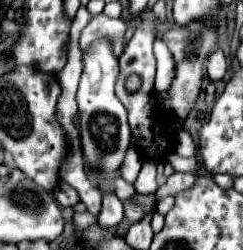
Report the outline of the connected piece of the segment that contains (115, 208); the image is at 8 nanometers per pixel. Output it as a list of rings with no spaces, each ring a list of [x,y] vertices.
[[[104,196],[102,198],[102,212],[98,216],[98,224],[106,226],[106,228],[116,228],[124,218],[124,208],[122,208],[122,200],[116,196]]]

